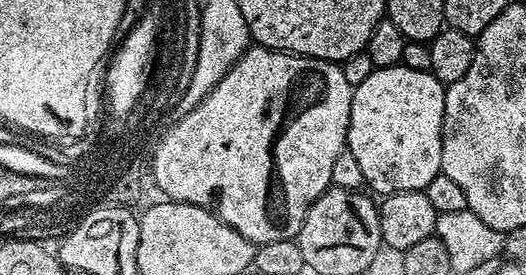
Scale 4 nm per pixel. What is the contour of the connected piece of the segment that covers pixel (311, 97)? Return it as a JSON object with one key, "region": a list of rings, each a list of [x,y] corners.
{"region":[[[258,44],[248,45],[247,51],[235,61],[229,72],[225,72],[221,81],[192,110],[186,111],[180,117],[183,126],[175,129],[175,134],[170,134],[166,142],[157,145],[151,162],[155,190],[164,199],[172,202],[197,204],[201,208],[211,210],[225,224],[229,224],[237,232],[241,232],[241,236],[259,246],[273,244],[273,240],[298,239],[301,224],[305,224],[309,208],[331,186],[333,164],[346,147],[352,89],[349,80],[345,80],[345,72],[340,63],[326,62],[320,58],[300,58],[297,54],[284,54],[281,50],[270,50],[268,46]]]}

